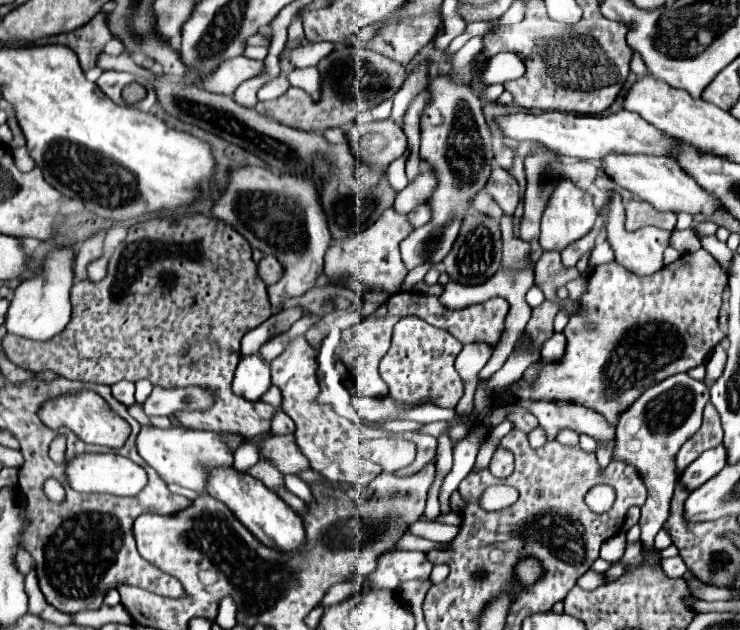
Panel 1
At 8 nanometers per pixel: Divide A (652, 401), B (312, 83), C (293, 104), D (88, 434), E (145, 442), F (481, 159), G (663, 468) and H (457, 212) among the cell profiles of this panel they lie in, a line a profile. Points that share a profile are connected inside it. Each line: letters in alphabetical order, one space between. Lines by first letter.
A G
B
C
D
E
F H

